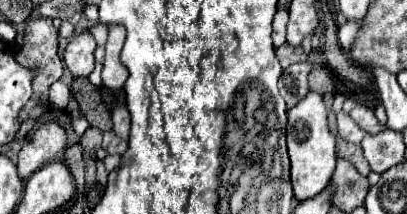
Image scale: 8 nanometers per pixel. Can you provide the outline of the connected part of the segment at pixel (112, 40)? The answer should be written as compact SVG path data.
M110 25L110 35L106 43L106 61L102 69L102 83L108 89L122 89L128 79L128 71L120 63L124 35L126 35L126 29L122 25Z

